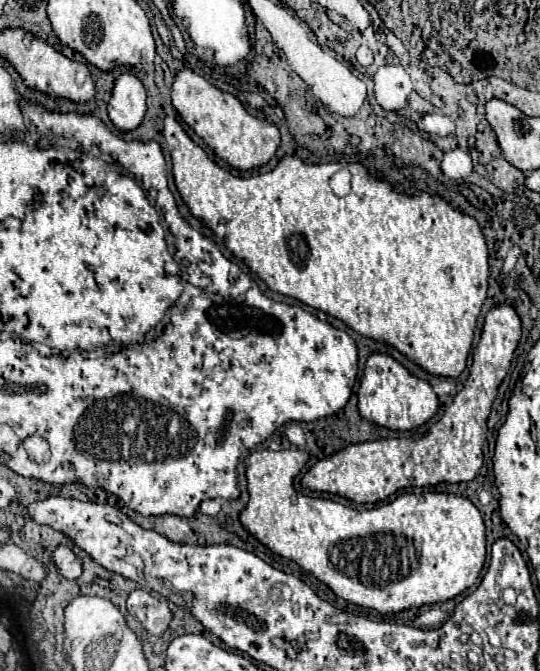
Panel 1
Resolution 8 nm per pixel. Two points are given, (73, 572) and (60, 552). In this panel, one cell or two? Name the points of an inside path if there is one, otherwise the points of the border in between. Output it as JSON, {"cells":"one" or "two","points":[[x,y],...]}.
{"cells":"one","points":[[65,562]]}

